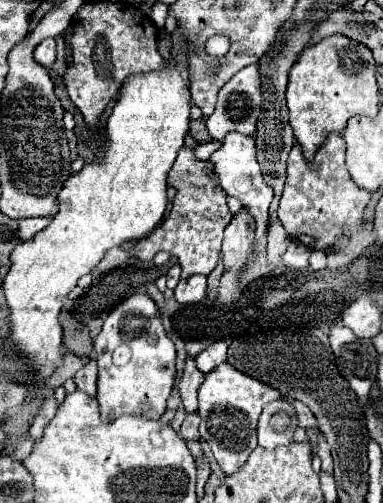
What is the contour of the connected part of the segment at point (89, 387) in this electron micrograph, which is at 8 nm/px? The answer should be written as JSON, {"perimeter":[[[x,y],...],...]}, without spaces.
{"perimeter":[[[89,359],[89,361],[77,371],[77,375],[75,375],[75,385],[77,385],[77,389],[85,391],[87,395],[95,397],[95,389],[97,389],[95,381],[97,381],[97,361],[95,361],[95,359]]]}

